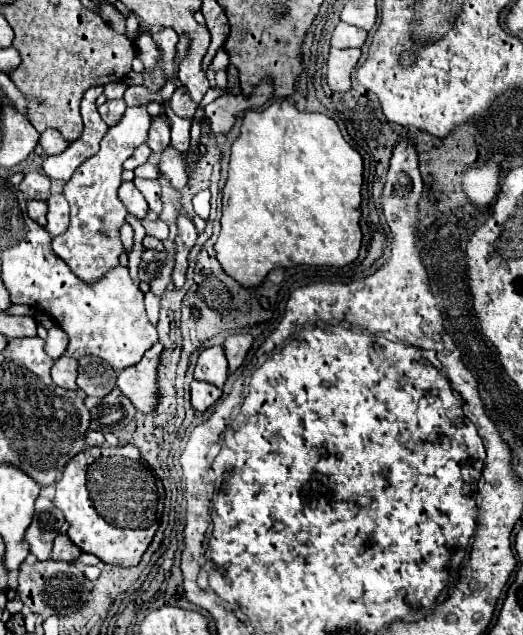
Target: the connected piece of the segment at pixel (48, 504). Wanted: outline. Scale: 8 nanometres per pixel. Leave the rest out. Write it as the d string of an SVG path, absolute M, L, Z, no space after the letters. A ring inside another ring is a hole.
M46 497L36 499L36 513L26 529L24 539L30 545L30 553L38 557L38 561L48 561L52 553L52 541L64 525L62 511L54 507L54 503Z

